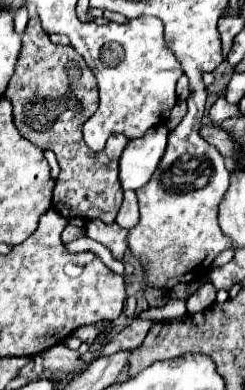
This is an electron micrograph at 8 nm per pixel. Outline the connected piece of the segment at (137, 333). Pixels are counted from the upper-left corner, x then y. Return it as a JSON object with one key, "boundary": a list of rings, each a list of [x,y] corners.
{"boundary":[[[134,318],[132,322],[130,322],[130,326],[126,326],[120,334],[116,334],[106,346],[102,346],[100,348],[100,352],[98,354],[94,354],[94,352],[86,352],[82,359],[91,363],[94,359],[102,356],[102,354],[114,354],[114,352],[118,352],[118,350],[134,350],[134,348],[138,348],[140,344],[142,344],[142,340],[146,338],[146,334],[148,334],[148,330],[154,326],[154,320],[144,320],[144,318]]]}

